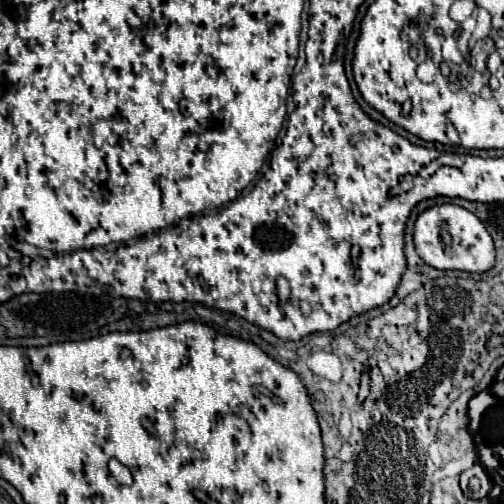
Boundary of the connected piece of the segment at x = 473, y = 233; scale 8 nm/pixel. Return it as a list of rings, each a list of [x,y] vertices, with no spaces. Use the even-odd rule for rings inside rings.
[[[441,205],[423,211],[415,221],[415,249],[419,257],[441,271],[459,269],[469,273],[487,273],[495,261],[495,247],[485,225],[459,205]]]

